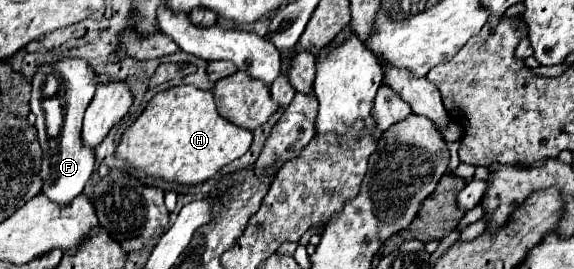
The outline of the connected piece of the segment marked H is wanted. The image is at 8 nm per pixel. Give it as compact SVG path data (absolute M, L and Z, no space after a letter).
M178 85L152 97L144 113L124 131L118 145L118 157L130 161L148 175L192 185L214 177L224 165L242 157L248 151L252 137L250 129L220 117L212 91L194 85Z

